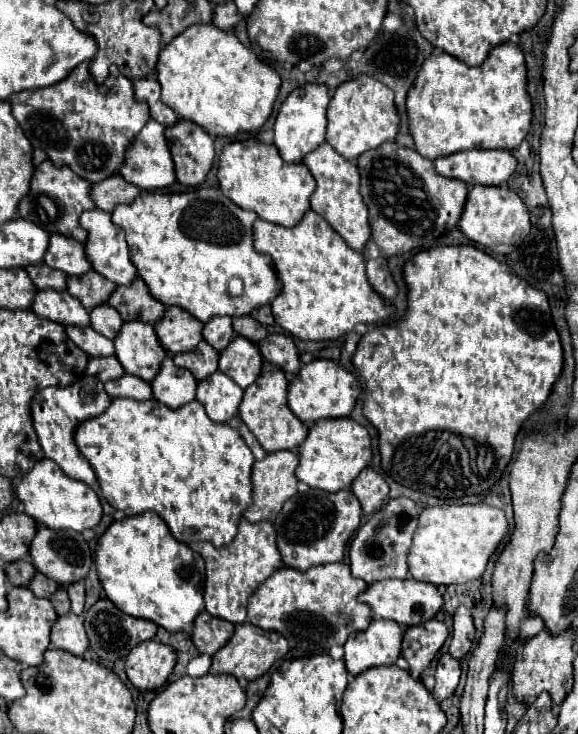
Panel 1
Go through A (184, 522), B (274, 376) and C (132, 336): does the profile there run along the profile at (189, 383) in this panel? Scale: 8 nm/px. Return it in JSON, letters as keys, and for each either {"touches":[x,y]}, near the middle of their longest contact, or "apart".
{"A":{"touches":[172,407]},"B":"apart","C":{"touches":[159,366]}}

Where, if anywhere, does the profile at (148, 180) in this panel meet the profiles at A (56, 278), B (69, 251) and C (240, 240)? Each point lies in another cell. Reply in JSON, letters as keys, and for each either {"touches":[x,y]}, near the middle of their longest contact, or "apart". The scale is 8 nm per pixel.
{"A":"apart","B":"apart","C":{"touches":[153,190]}}

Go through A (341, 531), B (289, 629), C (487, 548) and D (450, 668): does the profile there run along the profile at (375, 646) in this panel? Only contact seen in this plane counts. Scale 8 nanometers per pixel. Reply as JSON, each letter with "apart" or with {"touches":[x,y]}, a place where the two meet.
{"A":"apart","B":{"touches":[357,631]},"C":"apart","D":"apart"}

